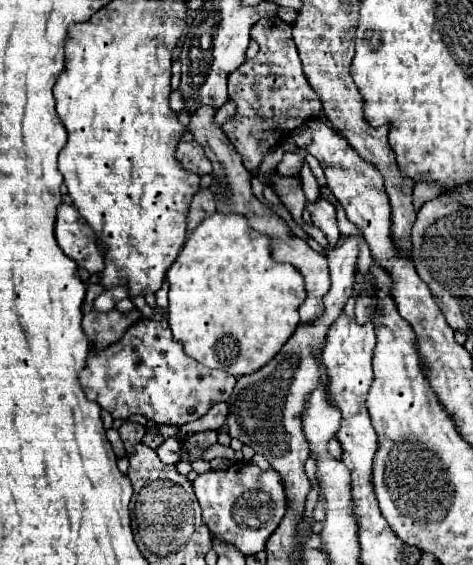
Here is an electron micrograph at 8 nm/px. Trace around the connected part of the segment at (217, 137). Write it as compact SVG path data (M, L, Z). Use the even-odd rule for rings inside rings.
M202 106L196 112L196 116L190 120L188 128L194 134L194 138L198 140L198 144L202 144L208 160L212 162L212 176L214 176L214 180L210 184L210 192L216 198L216 210L220 214L242 214L242 216L246 216L252 230L256 230L260 234L266 234L272 240L272 244L270 244L272 258L276 262L282 262L282 264L292 264L302 274L302 278L304 278L308 298L300 306L300 320L308 322L308 320L318 318L322 314L322 296L330 288L330 276L328 276L326 256L314 252L302 238L298 238L296 234L292 234L292 230L288 228L288 224L280 216L276 216L268 206L264 206L252 194L252 186L250 186L250 178L252 176L244 168L240 154L236 150L232 150L234 146L230 146L230 140L226 138L226 134L216 126L216 122L214 122L214 110L210 110L208 106Z

